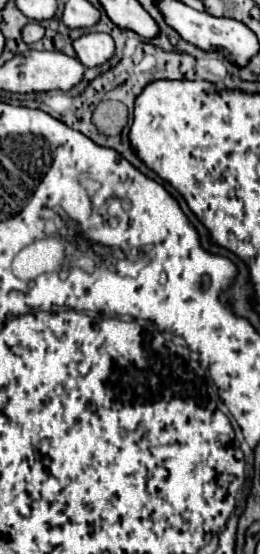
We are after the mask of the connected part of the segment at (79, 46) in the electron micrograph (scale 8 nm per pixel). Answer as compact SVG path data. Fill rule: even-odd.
M90 32L86 36L80 36L74 42L74 50L78 54L78 60L88 66L102 66L104 62L108 62L114 52L116 52L116 44L112 40L112 36L108 34L100 34L100 32Z

